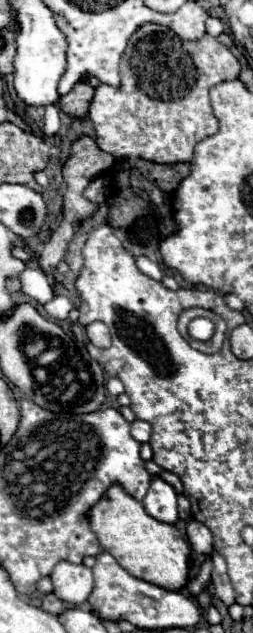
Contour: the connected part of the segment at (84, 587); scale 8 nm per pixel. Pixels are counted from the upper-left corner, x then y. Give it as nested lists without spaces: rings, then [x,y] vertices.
[[[60,561],[50,577],[54,583],[54,595],[72,605],[84,603],[94,587],[92,571],[82,563],[74,565],[68,561]]]

